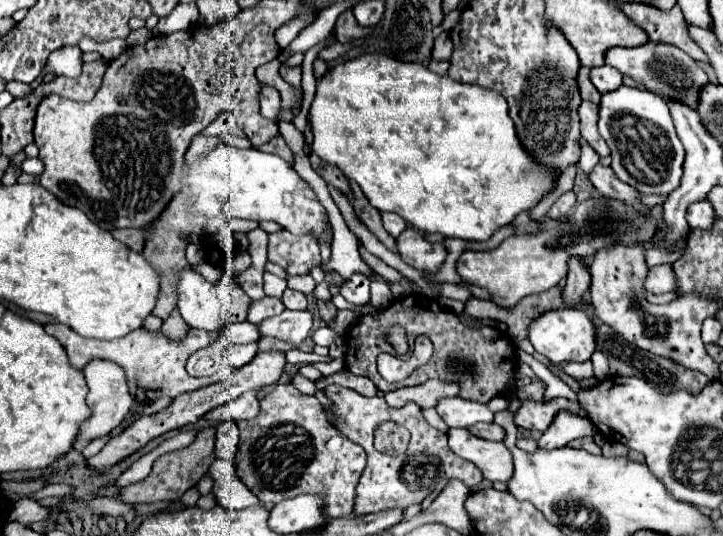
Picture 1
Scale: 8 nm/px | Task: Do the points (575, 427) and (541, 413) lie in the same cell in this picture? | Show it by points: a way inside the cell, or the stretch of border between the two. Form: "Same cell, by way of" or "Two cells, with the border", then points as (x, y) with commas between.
Two cells, with the border (544, 433), (552, 425), (552, 422), (554, 422), (554, 418), (560, 412), (571, 412), (576, 414), (576, 416), (587, 417)

